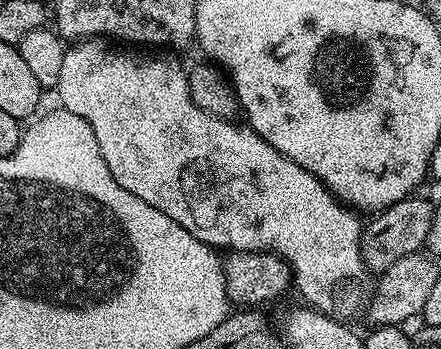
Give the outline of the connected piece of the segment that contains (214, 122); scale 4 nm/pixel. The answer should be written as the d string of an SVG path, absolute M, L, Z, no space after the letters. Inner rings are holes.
M104 38L84 39L72 44L66 50L63 57L63 70L59 73L59 81L55 85L55 91L61 98L60 106L64 110L75 113L75 117L83 117L87 125L91 125L91 133L95 133L95 141L99 141L99 153L103 153L103 161L107 161L107 169L111 169L111 177L127 189L127 193L135 193L135 197L147 201L147 205L155 205L159 213L167 213L171 221L179 221L187 233L191 233L199 241L203 241L208 247L222 249L229 247L230 252L235 251L259 251L262 253L276 253L289 265L291 283L302 295L304 302L315 311L322 311L324 315L330 315L332 319L341 321L353 321L357 314L366 310L371 299L371 272L366 267L361 256L361 234L363 232L363 219L354 208L344 204L336 195L333 195L319 177L307 173L295 161L279 154L275 148L263 137L253 132L252 127L242 125L233 119L221 119L217 115L207 113L195 105L189 88L189 77L186 68L180 67L173 59L160 59L160 54L145 53L149 55L120 55Z

